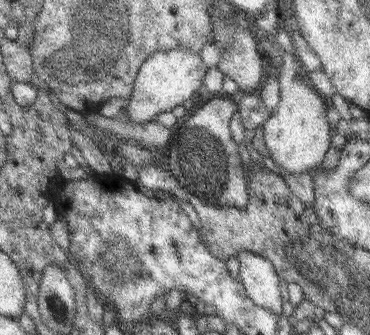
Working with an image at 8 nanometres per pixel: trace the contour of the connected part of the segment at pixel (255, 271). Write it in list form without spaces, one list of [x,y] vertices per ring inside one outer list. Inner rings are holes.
[[[249,251],[235,255],[238,261],[238,280],[243,284],[245,295],[257,307],[282,315],[279,276],[270,261]]]

